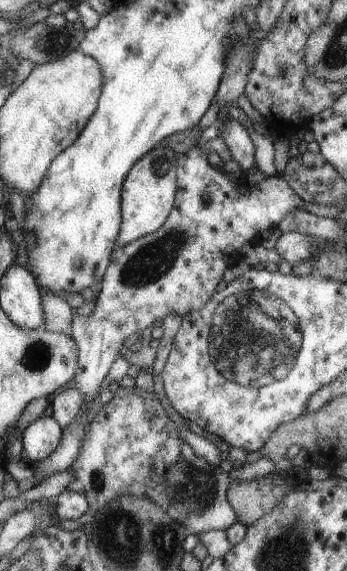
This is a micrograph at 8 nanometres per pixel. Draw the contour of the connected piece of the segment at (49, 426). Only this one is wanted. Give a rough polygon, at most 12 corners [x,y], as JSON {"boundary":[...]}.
{"boundary":[[38,417],[21,434],[22,458],[34,465],[57,448],[62,428]]}

